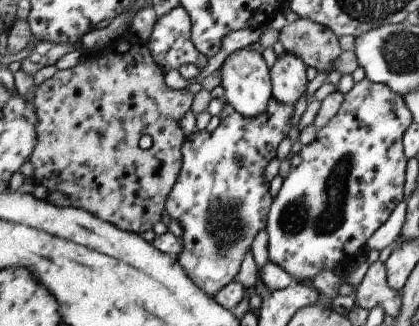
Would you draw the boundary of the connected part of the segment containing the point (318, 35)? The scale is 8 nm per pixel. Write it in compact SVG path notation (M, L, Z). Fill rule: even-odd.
M297 18L279 29L278 41L282 44L284 51L299 57L306 67L310 66L317 72L328 70L341 52L338 38L330 29L306 18Z

